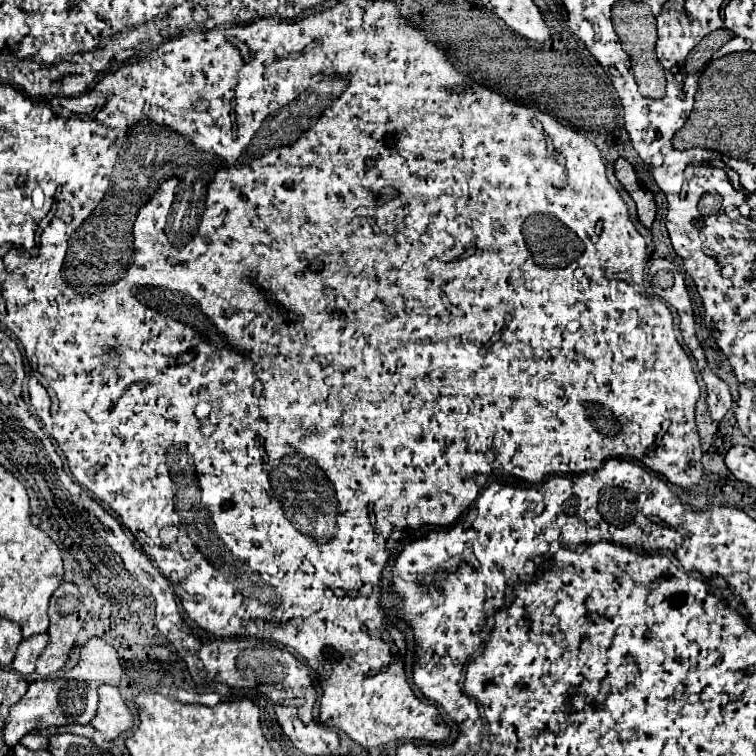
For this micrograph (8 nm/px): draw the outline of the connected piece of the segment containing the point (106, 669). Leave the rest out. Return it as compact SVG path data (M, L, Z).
M91 638L85 646L81 646L81 660L75 668L71 668L69 676L59 676L53 680L35 680L29 684L27 694L13 704L9 714L9 724L5 726L5 744L11 748L29 732L45 730L51 726L67 726L67 724L89 724L97 714L97 690L101 684L119 686L121 682L121 662L117 650L101 638Z

